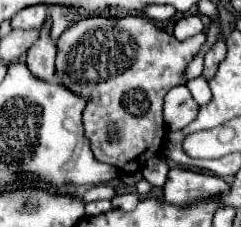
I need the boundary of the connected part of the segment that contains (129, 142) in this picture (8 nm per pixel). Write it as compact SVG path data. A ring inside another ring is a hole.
M93 16L75 22L71 28L63 32L63 36L57 42L57 72L63 78L63 84L71 92L89 96L89 102L85 106L85 136L91 140L91 150L99 162L113 164L121 172L137 172L145 166L149 158L161 152L165 136L163 98L173 86L187 82L185 68L195 58L203 42L205 42L203 32L179 42L145 16L123 16L123 18ZM109 124L117 124L119 128L117 140L109 140L107 136Z

